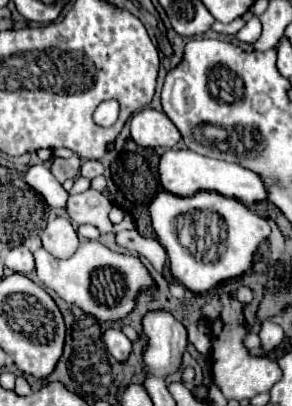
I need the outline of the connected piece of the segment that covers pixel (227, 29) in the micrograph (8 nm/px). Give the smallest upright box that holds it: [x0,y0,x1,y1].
[212,17,244,35]

